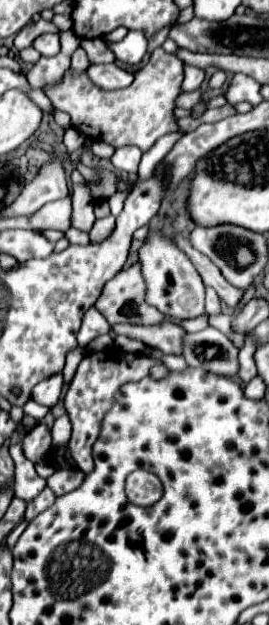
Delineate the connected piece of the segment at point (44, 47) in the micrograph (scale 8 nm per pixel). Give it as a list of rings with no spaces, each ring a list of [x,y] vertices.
[[[44,33],[32,43],[32,47],[36,51],[40,51],[40,55],[50,57],[50,55],[56,55],[60,51],[60,41],[58,41],[56,33]]]

